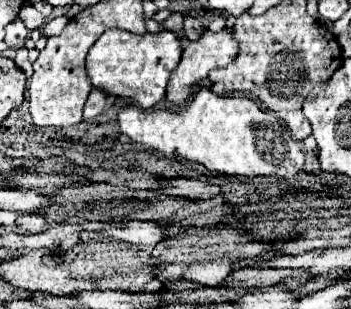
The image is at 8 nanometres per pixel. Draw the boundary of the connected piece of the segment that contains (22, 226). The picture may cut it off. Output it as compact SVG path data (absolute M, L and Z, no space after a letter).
M21 214L17 218L17 230L23 234L35 234L35 232L43 232L45 226L45 218L41 214Z

